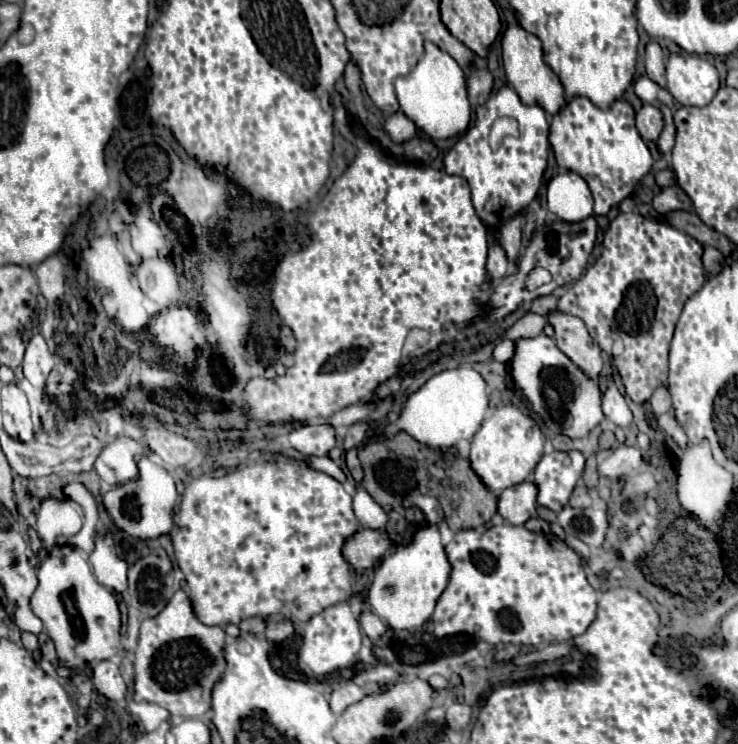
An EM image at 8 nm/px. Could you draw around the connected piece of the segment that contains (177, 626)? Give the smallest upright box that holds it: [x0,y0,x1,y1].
[134,590,226,718]

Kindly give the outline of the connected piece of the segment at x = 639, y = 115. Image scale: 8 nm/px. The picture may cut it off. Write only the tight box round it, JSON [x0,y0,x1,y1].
[636,104,664,142]

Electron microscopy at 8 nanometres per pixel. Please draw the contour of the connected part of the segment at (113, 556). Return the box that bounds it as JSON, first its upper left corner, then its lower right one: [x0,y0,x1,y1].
[88,534,130,594]

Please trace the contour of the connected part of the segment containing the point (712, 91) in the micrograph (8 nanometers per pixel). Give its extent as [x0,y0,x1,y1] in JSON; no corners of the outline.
[666,54,720,106]

